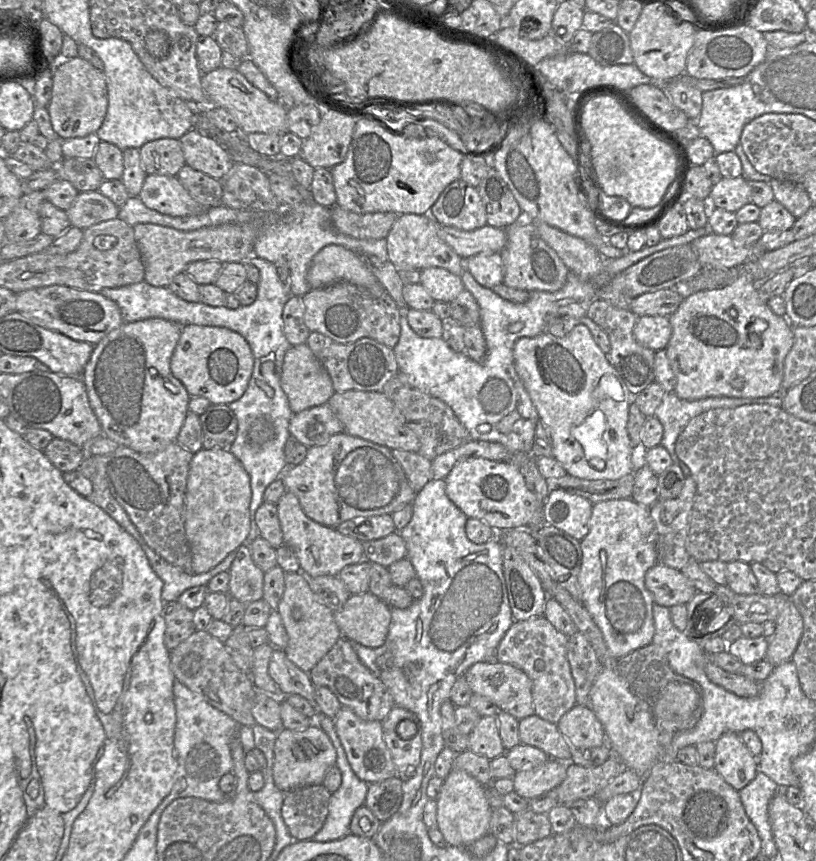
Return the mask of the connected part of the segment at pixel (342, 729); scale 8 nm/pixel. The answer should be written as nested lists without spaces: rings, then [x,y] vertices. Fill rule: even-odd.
[[[342,706],[334,724],[349,765],[360,780],[372,784],[397,775],[390,750],[384,741],[382,722],[363,720],[351,709]]]

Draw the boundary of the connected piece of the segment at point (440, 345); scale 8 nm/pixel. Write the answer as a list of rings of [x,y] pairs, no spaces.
[[[707,223],[704,228],[689,229],[682,235],[662,238],[656,245],[626,251],[619,258],[602,257],[599,279],[582,279],[569,271],[561,289],[555,292],[528,291],[529,299],[521,304],[503,299],[464,270],[461,275],[464,287],[474,296],[480,309],[480,327],[487,344],[486,358],[477,363],[465,352],[452,350],[441,337],[423,338],[417,335],[410,327],[406,313],[401,311],[400,337],[393,347],[398,372],[406,375],[412,386],[446,403],[468,431],[470,440],[500,443],[511,455],[531,455],[540,418],[515,368],[513,348],[516,341],[544,333],[554,319],[586,316],[591,303],[598,298],[598,285],[604,285],[618,273],[655,252],[691,243],[708,233],[713,232]]]

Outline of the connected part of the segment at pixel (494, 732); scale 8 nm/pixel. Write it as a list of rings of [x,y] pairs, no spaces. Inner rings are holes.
[[[484,716],[469,734],[469,749],[492,760],[506,754],[500,734],[497,717]]]

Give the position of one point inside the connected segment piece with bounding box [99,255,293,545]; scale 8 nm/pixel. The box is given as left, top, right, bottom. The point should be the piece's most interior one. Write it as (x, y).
(263, 414)

